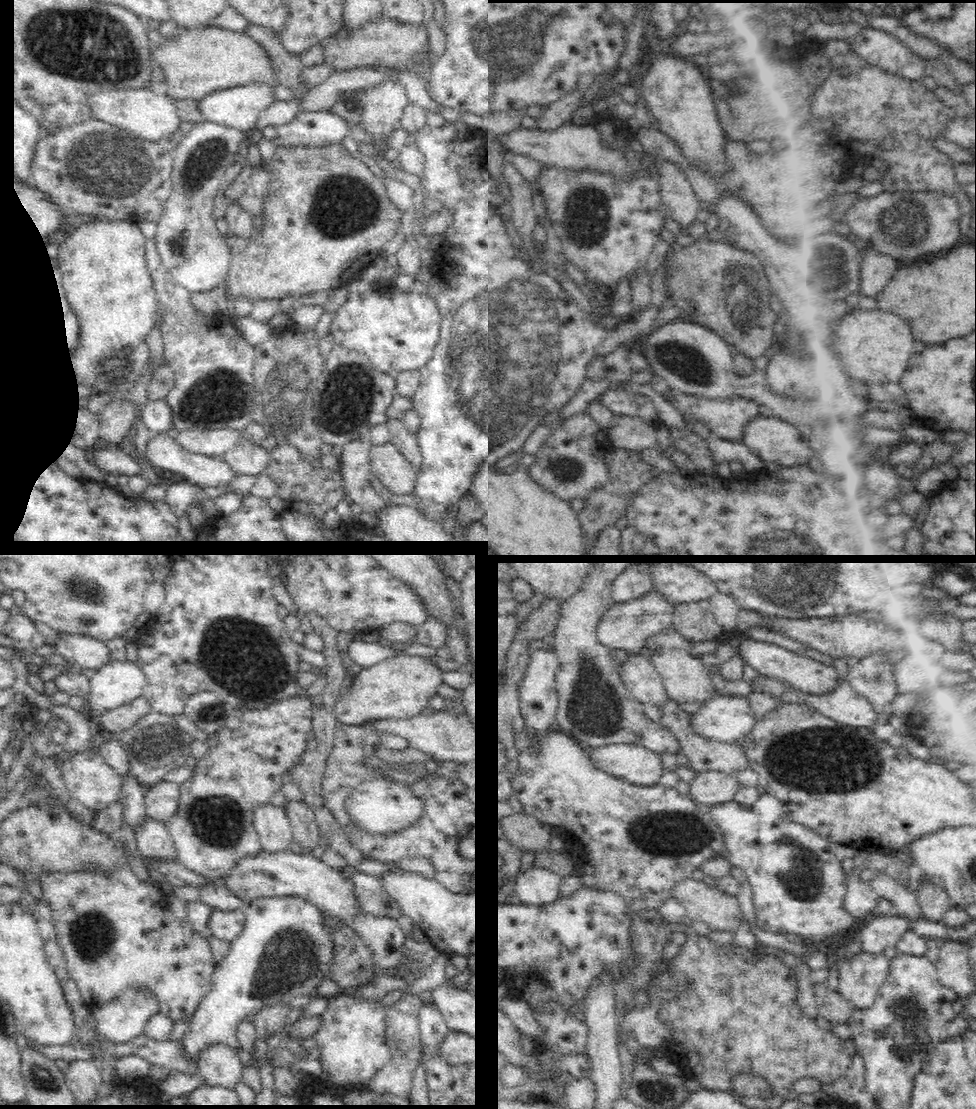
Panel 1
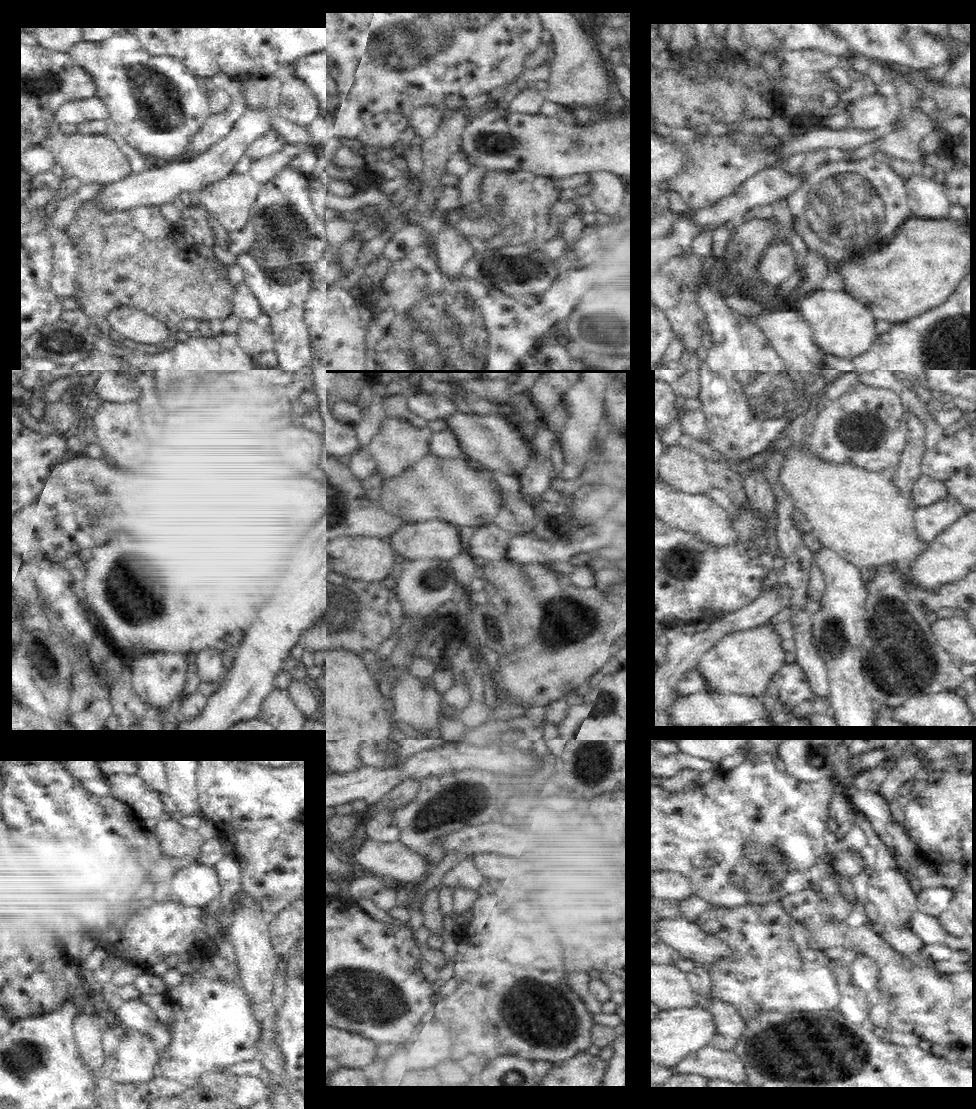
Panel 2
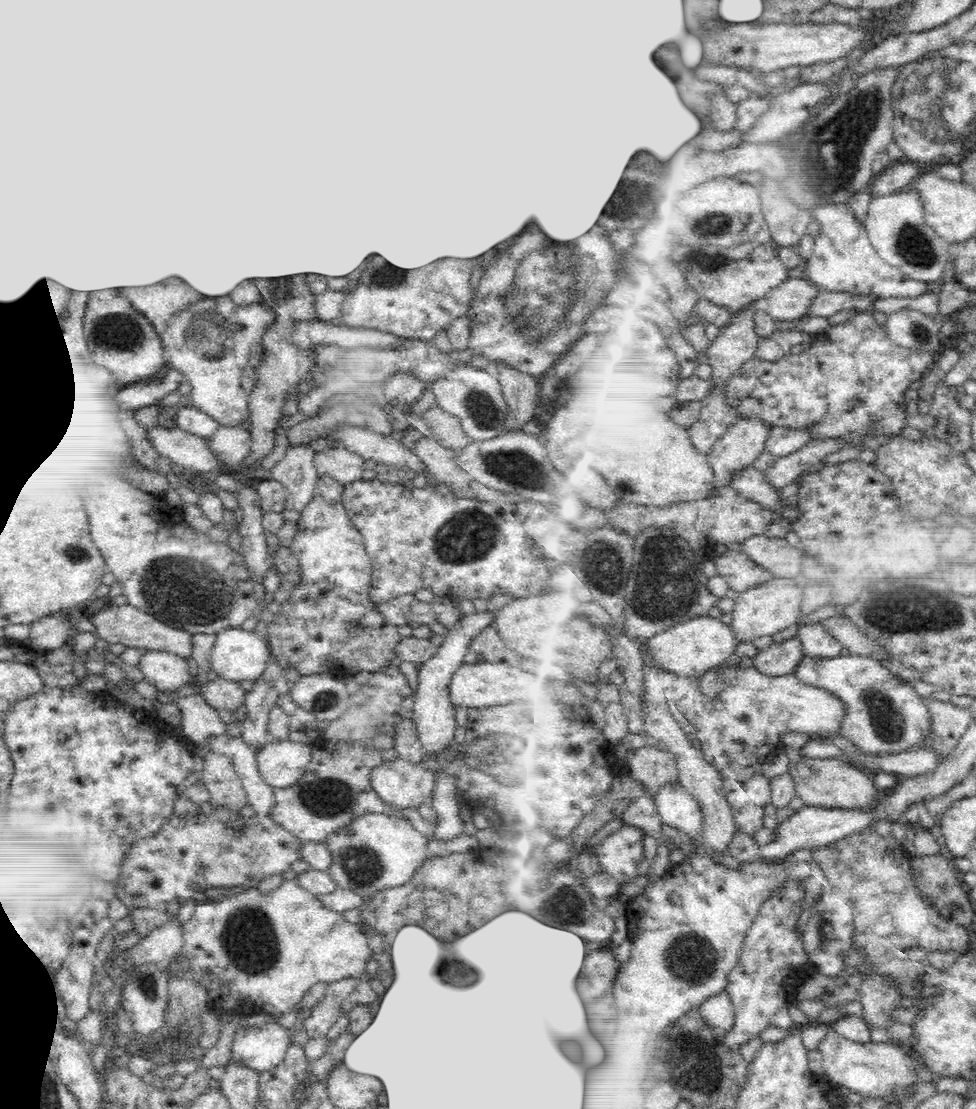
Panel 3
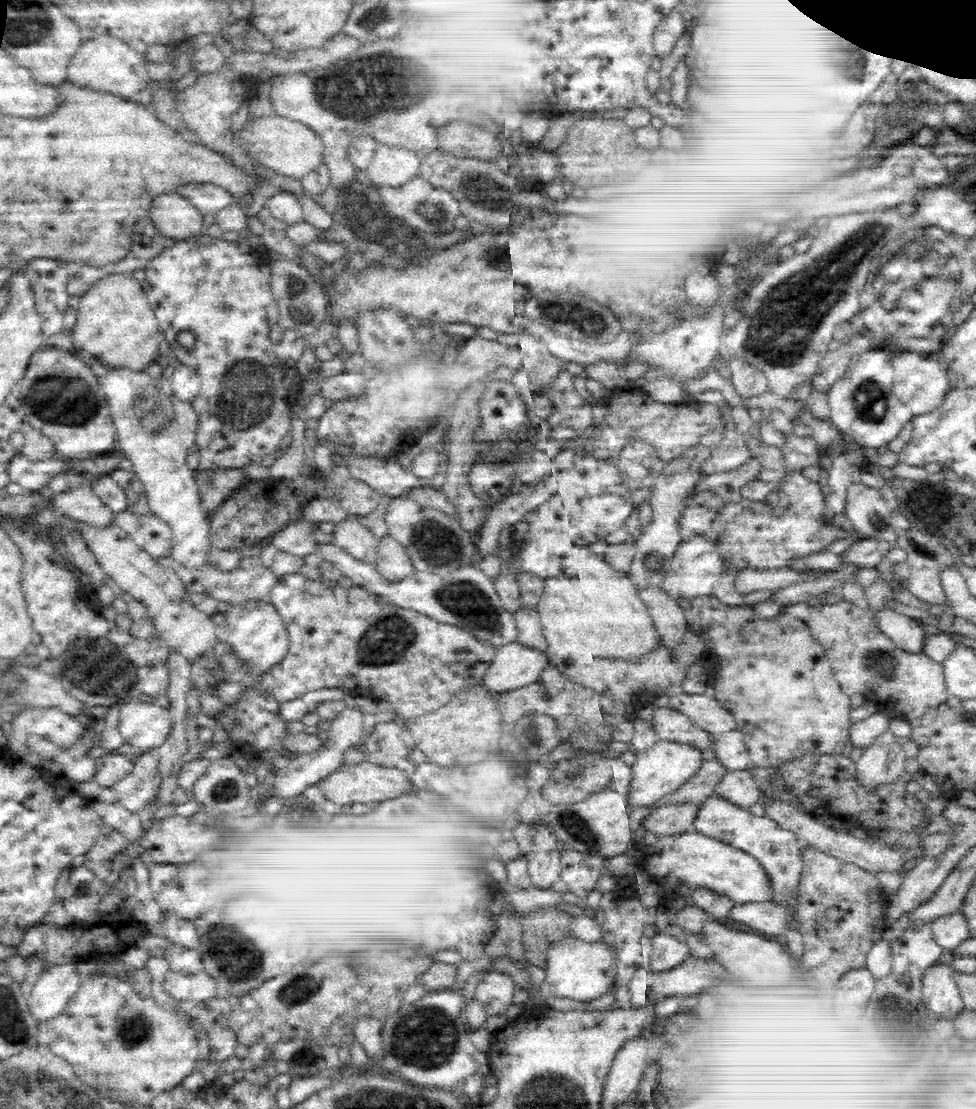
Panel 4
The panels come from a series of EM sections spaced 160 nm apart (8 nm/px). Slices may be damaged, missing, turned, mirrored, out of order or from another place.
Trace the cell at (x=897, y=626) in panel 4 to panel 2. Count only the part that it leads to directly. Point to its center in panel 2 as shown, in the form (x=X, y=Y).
(x=927, y=927)

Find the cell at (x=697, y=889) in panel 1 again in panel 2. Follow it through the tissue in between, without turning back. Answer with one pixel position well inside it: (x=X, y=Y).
(x=97, y=160)

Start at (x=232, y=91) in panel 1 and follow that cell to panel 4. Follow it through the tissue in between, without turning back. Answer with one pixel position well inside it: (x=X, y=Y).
(x=209, y=199)

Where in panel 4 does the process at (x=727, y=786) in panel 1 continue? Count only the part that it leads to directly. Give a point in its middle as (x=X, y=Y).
(x=677, y=819)

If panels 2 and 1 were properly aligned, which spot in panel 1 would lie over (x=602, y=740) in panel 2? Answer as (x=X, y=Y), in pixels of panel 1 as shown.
(x=358, y=381)

